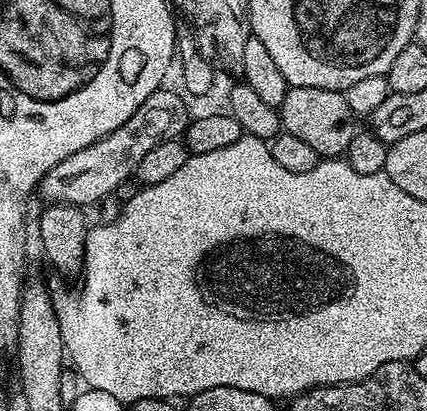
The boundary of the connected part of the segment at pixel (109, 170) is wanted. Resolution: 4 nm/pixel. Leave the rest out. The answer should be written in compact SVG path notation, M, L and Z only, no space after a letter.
M162 89L154 90L147 96L147 99L137 112L133 112L133 116L129 116L129 120L125 120L125 124L121 124L121 128L117 128L113 132L109 132L101 140L97 140L93 144L89 144L89 148L81 148L75 150L73 156L65 156L65 160L61 160L61 164L57 164L57 168L49 168L49 172L43 175L42 182L38 183L37 190L41 195L43 193L43 202L54 204L56 202L64 202L66 206L78 206L80 208L88 208L94 202L99 202L102 198L111 198L115 189L123 180L132 177L136 173L139 163L157 144L161 144L167 139L174 139L176 136L182 135L187 128L189 119L186 114L185 104L182 102L182 96L177 92L169 92Z

